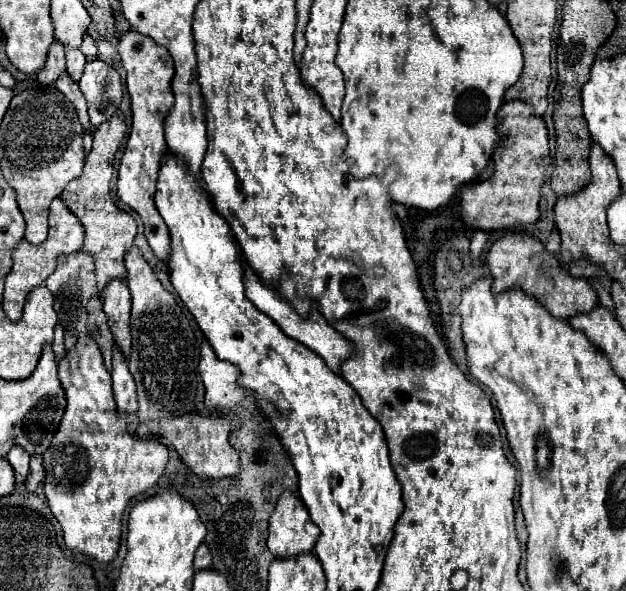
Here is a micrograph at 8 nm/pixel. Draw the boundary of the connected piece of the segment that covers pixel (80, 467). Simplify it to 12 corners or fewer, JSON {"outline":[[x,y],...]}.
{"outline":[[90,336],[58,364],[68,406],[44,492],[66,546],[118,554],[168,448],[128,432]]}

